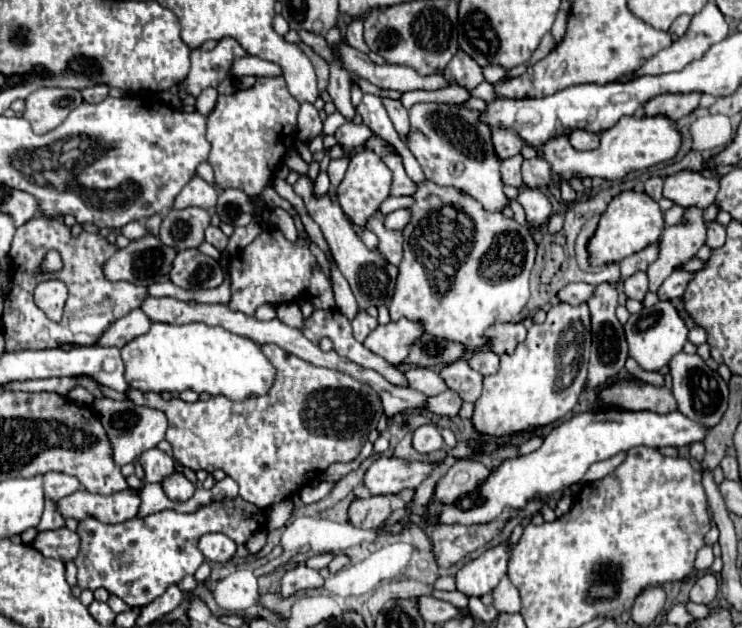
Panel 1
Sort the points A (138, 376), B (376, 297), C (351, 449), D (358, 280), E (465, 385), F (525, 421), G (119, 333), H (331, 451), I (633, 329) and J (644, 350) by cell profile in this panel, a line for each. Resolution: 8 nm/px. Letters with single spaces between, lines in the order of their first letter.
A
B D
C H
E
F
G
I J

